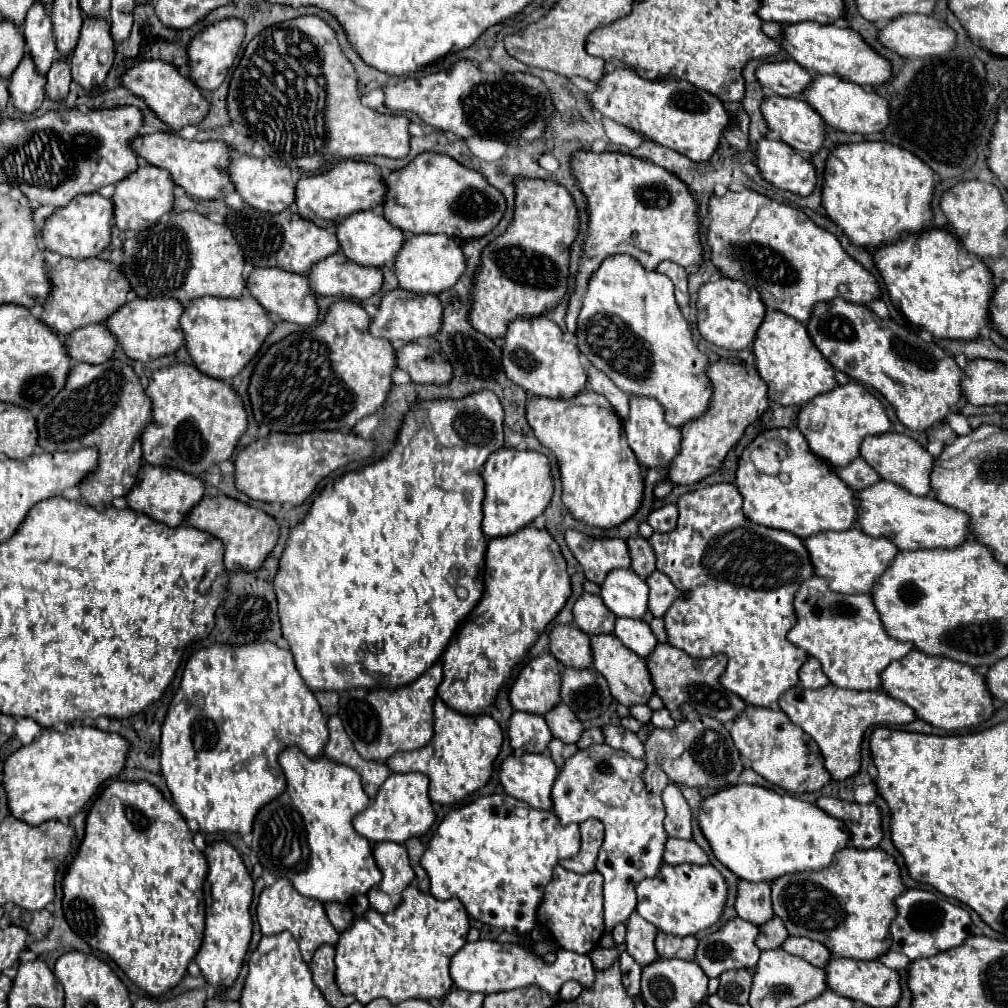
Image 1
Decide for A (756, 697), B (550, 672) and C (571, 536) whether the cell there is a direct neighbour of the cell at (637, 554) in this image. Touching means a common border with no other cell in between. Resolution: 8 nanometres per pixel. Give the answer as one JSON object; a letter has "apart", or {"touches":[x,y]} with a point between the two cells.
{"A":{"touches":[654,554]},"B":"apart","C":{"touches":[629,554]}}

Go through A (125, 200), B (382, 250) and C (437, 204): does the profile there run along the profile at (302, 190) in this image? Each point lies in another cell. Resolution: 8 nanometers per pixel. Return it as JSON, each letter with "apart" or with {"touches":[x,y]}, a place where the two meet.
{"A":"apart","B":{"touches":[353,213]},"C":{"touches":[384,192]}}

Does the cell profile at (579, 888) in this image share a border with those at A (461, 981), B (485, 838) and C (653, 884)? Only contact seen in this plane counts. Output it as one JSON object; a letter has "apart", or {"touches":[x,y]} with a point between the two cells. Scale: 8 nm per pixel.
{"A":{"touches":[574,951]},"B":{"touches":[543,894]},"C":"apart"}

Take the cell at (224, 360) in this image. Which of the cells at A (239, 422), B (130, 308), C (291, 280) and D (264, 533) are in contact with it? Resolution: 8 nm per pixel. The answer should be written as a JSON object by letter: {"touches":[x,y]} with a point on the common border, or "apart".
{"A":{"touches":[209,375]},"B":{"touches":[179,326]},"C":{"touches":[260,305]},"D":"apart"}

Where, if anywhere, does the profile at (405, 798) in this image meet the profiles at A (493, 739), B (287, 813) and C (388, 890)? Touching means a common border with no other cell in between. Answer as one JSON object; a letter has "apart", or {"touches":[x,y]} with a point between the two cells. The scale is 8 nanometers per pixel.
{"A":{"touches":[424,775]},"B":{"touches":[354,826]},"C":{"touches":[388,841]}}

